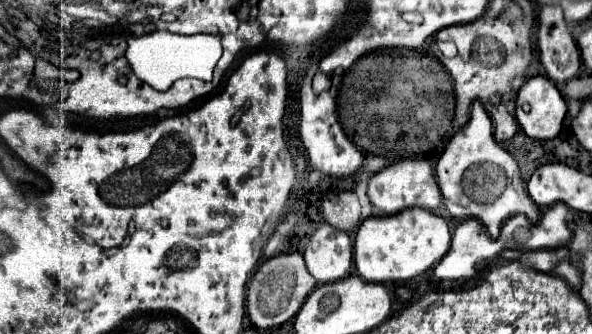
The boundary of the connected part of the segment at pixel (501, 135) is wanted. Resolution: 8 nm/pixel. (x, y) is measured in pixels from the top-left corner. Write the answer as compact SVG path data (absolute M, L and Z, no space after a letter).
M490 106L488 114L494 122L494 138L498 142L506 142L518 132L518 122L508 114L506 106Z

